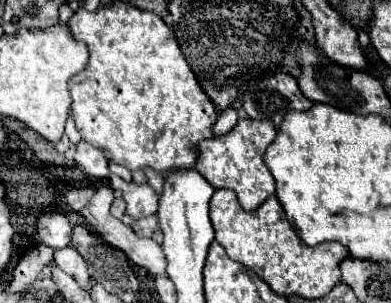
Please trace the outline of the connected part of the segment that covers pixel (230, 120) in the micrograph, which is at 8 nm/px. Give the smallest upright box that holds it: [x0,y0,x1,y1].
[213,107,239,135]

